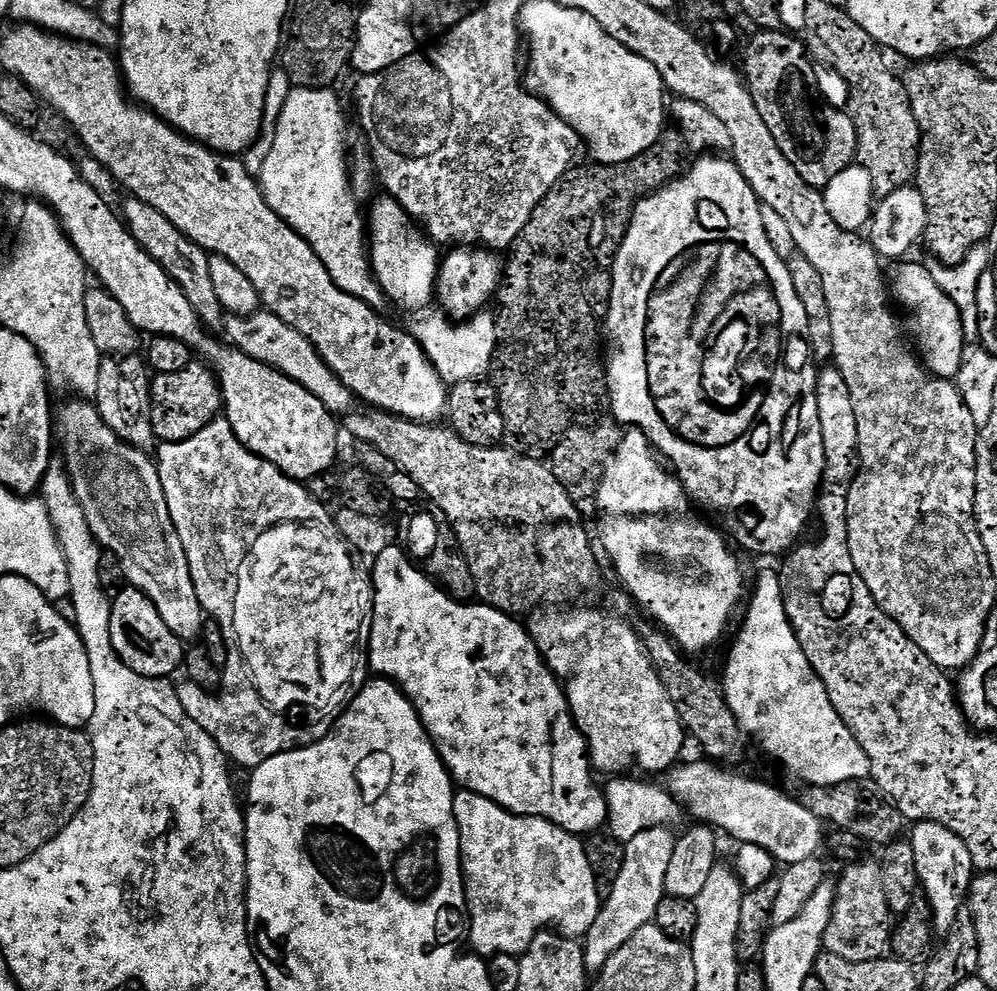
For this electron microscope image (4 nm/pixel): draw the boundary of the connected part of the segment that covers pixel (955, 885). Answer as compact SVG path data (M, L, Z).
M933 820L919 821L913 828L916 829L910 835L910 843L914 846L923 895L927 896L928 904L932 907L932 927L937 933L947 934L952 931L958 910L965 907L966 897L972 887L972 855L958 834L946 830L946 826L936 824Z

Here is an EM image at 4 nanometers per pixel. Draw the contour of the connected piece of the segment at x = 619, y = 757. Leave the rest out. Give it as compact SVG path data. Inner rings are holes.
M576 606L571 610L536 610L527 617L526 627L529 636L538 646L540 657L544 659L557 680L560 681L564 696L568 699L568 711L572 713L572 720L578 726L578 730L584 735L590 749L590 759L592 767L597 773L605 772L605 777L616 778L621 774L628 774L631 768L641 768L644 772L661 772L667 773L681 759L680 751L684 748L684 740L686 741L686 733L684 731L684 723L680 720L678 710L674 710L674 702L670 702L670 698L666 694L666 686L662 686L662 678L658 678L658 670L654 666L654 662L650 658L650 654L644 648L644 641L640 639L640 635L636 633L635 627L629 623L625 617L619 614L608 612L595 612L592 608L580 608L584 606Z

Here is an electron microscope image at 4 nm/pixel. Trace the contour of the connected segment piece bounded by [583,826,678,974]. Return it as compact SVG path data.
M671 827L647 828L633 838L629 844L624 845L624 861L622 862L622 874L618 874L618 882L607 889L606 899L600 905L598 918L594 918L594 926L590 926L584 946L584 964L589 973L601 972L642 930L642 926L653 923L656 911L661 902L664 901L666 886L666 870L670 867L670 858L674 858L674 846L678 839L677 833L672 833Z

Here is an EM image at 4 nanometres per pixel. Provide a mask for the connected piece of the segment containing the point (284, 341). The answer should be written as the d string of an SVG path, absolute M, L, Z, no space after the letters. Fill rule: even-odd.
M261 311L253 313L250 316L238 316L240 314L236 312L228 314L224 320L225 334L223 333L227 341L248 357L269 365L286 378L298 382L298 386L310 390L310 394L314 394L314 398L318 398L318 402L322 402L328 412L347 413L354 404L353 394L328 369L326 362L322 362L322 358L312 349L312 343L302 339L299 334L286 330L286 326L270 314Z

